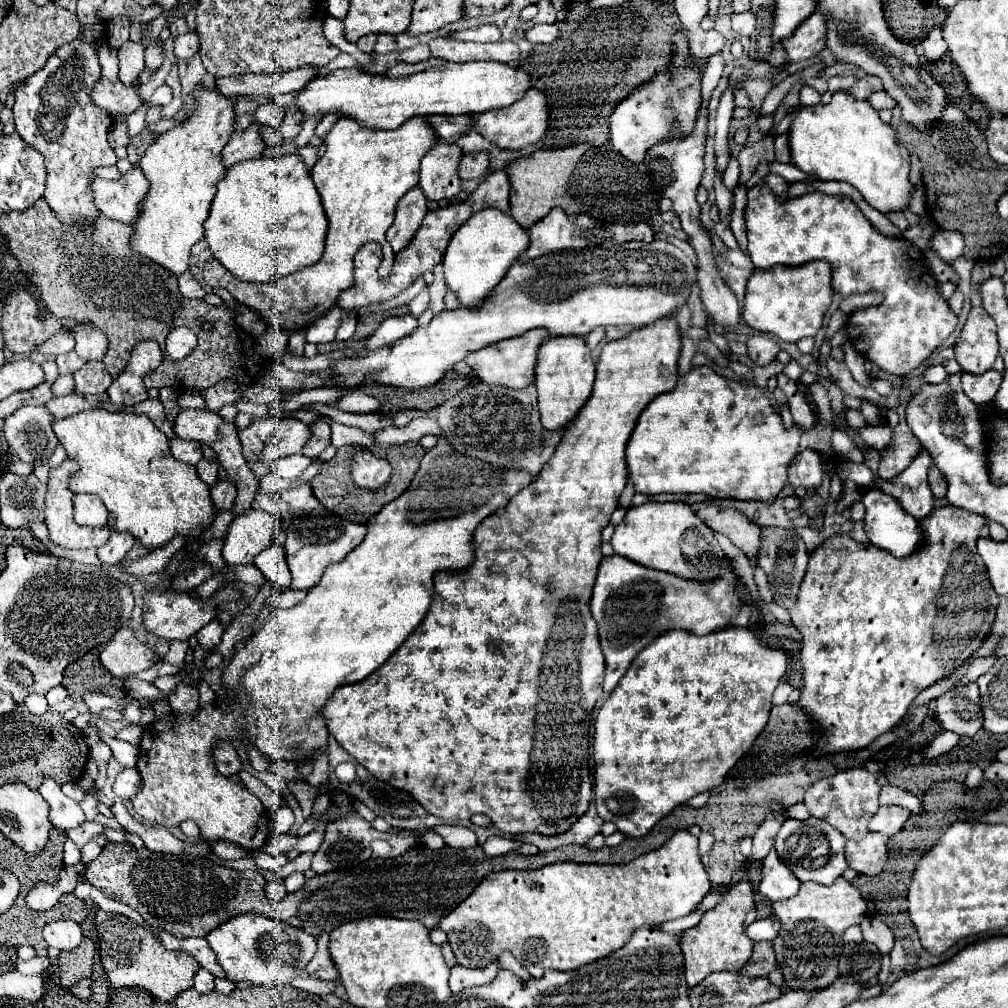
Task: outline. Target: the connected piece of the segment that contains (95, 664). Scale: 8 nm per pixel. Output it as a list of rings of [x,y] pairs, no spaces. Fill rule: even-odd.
[[[95,646],[85,656],[81,656],[79,660],[75,660],[65,668],[63,686],[67,688],[73,700],[81,700],[85,694],[91,694],[91,692],[101,692],[115,700],[125,696],[123,680],[115,678],[101,666],[99,662],[101,650],[103,646]]]

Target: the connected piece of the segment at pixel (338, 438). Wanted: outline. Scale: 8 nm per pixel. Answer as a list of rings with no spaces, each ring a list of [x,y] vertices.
[[[332,421],[331,444],[336,449],[350,444],[358,444],[371,448],[375,446],[375,441],[371,434],[357,427],[346,426]]]

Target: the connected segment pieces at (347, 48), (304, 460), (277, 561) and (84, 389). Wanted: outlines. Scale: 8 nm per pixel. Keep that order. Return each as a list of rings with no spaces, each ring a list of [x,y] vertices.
[[[327,16],[325,24],[323,24],[323,34],[327,38],[329,44],[333,44],[335,48],[339,48],[341,52],[351,54],[353,58],[357,58],[361,64],[369,62],[369,54],[363,54],[355,44],[345,42],[345,34],[343,34],[343,20],[337,20],[333,16]]]
[[[289,454],[289,458],[281,458],[275,462],[275,474],[285,478],[287,482],[295,482],[303,476],[303,472],[311,462],[313,460],[303,454]]]
[[[271,542],[257,558],[255,558],[255,566],[261,570],[263,578],[281,586],[281,588],[289,588],[291,586],[291,574],[287,568],[287,560],[285,560],[285,552],[281,544]]]
[[[85,362],[83,368],[75,372],[75,390],[79,394],[103,394],[111,386],[111,382],[113,382],[113,378],[103,362]]]

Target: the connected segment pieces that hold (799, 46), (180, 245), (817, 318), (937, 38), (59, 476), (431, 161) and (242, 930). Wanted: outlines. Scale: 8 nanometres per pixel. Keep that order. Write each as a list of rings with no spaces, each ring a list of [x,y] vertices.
[[[817,12],[811,14],[795,32],[797,34],[793,34],[789,40],[783,42],[783,48],[787,50],[791,64],[813,58],[825,48],[827,26],[825,26],[825,18],[821,14],[817,14]]]
[[[199,86],[193,98],[193,112],[189,112],[181,124],[161,134],[139,162],[151,188],[143,200],[141,218],[135,222],[135,234],[131,238],[135,252],[159,262],[175,276],[189,270],[189,250],[203,238],[203,222],[209,216],[215,182],[227,172],[221,162],[221,150],[235,132],[233,98],[207,86]]]
[[[815,260],[803,266],[775,266],[771,270],[753,270],[747,282],[743,318],[747,326],[759,332],[773,334],[785,342],[799,342],[805,336],[815,336],[823,326],[827,308],[831,306],[831,266],[825,260]]]
[[[933,28],[929,32],[929,36],[923,40],[923,48],[925,48],[925,58],[931,60],[931,62],[939,60],[947,52],[947,44],[943,40],[941,28]]]
[[[71,458],[63,460],[57,468],[53,468],[49,472],[49,484],[47,484],[47,500],[45,500],[45,524],[49,528],[49,536],[55,544],[59,546],[67,546],[67,548],[85,548],[85,546],[103,546],[109,536],[111,530],[107,526],[103,528],[85,528],[79,526],[73,520],[73,492],[69,490],[69,478],[77,472],[77,462],[73,462]]]
[[[435,144],[421,162],[419,188],[427,200],[451,200],[461,192],[457,164],[463,152],[457,144]]]
[[[241,914],[207,934],[209,946],[217,954],[217,962],[235,982],[251,982],[255,986],[281,986],[297,978],[299,970],[315,956],[317,942],[313,936],[285,922],[271,920],[259,914]]]

